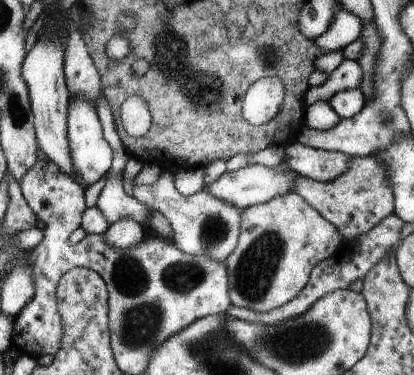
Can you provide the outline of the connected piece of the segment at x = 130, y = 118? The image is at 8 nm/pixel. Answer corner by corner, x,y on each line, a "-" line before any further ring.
129,94
119,106
119,122
129,138
141,138
151,130
151,110
141,94

